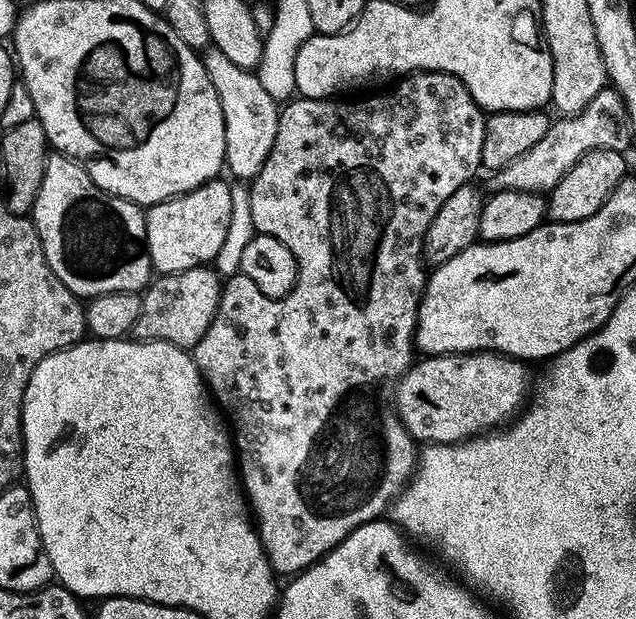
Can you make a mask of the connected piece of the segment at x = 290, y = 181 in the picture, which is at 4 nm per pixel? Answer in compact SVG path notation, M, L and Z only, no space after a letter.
M414 72L403 78L397 79L396 84L392 88L392 92L380 92L377 96L368 96L365 100L348 100L352 98L329 98L326 100L305 100L303 98L292 98L287 101L279 109L277 118L277 137L274 138L272 147L270 147L269 156L265 159L265 164L255 177L250 180L248 188L248 197L250 198L250 218L254 222L257 233L273 236L278 238L278 242L282 242L282 246L286 246L290 250L290 254L294 254L296 259L296 281L290 290L290 294L286 294L281 300L271 300L269 296L263 296L258 290L258 286L254 286L254 282L243 278L228 278L223 281L220 290L220 301L218 302L218 310L214 314L214 318L210 322L210 326L206 330L206 334L202 334L202 342L198 342L198 346L190 349L190 355L196 368L200 371L200 376L204 379L205 385L214 397L215 403L218 405L219 411L226 417L227 423L230 425L230 435L234 441L234 456L238 461L238 479L242 485L242 491L250 505L251 515L254 517L254 527L260 536L260 541L264 547L266 558L270 562L272 571L280 578L291 578L297 572L303 572L311 564L316 563L326 555L331 548L338 546L345 540L351 532L356 529L356 516L360 516L363 524L372 521L372 508L360 508L360 512L352 512L352 516L340 516L340 520L316 520L316 516L312 516L312 512L308 512L308 508L304 508L304 504L300 504L300 496L296 496L296 484L292 484L292 476L296 476L296 464L300 464L300 460L304 460L304 452L308 452L308 440L312 440L312 432L316 432L316 428L320 428L320 420L324 420L324 416L328 416L328 412L376 412L377 410L386 410L390 407L388 400L383 400L383 396L393 391L394 385L399 381L400 377L412 367L414 363L414 341L416 338L416 315L420 309L420 296L424 293L424 281L426 279L426 265L424 257L421 256L422 242L426 230L430 226L430 222L434 222L434 214L438 214L438 210L442 210L442 202L446 202L446 198L450 198L454 194L454 190L458 190L463 184L469 183L473 178L472 175L476 171L481 171L480 155L482 154L482 138L484 137L484 122L486 113L480 108L470 94L470 90L466 90L466 86L458 79L445 72Z

